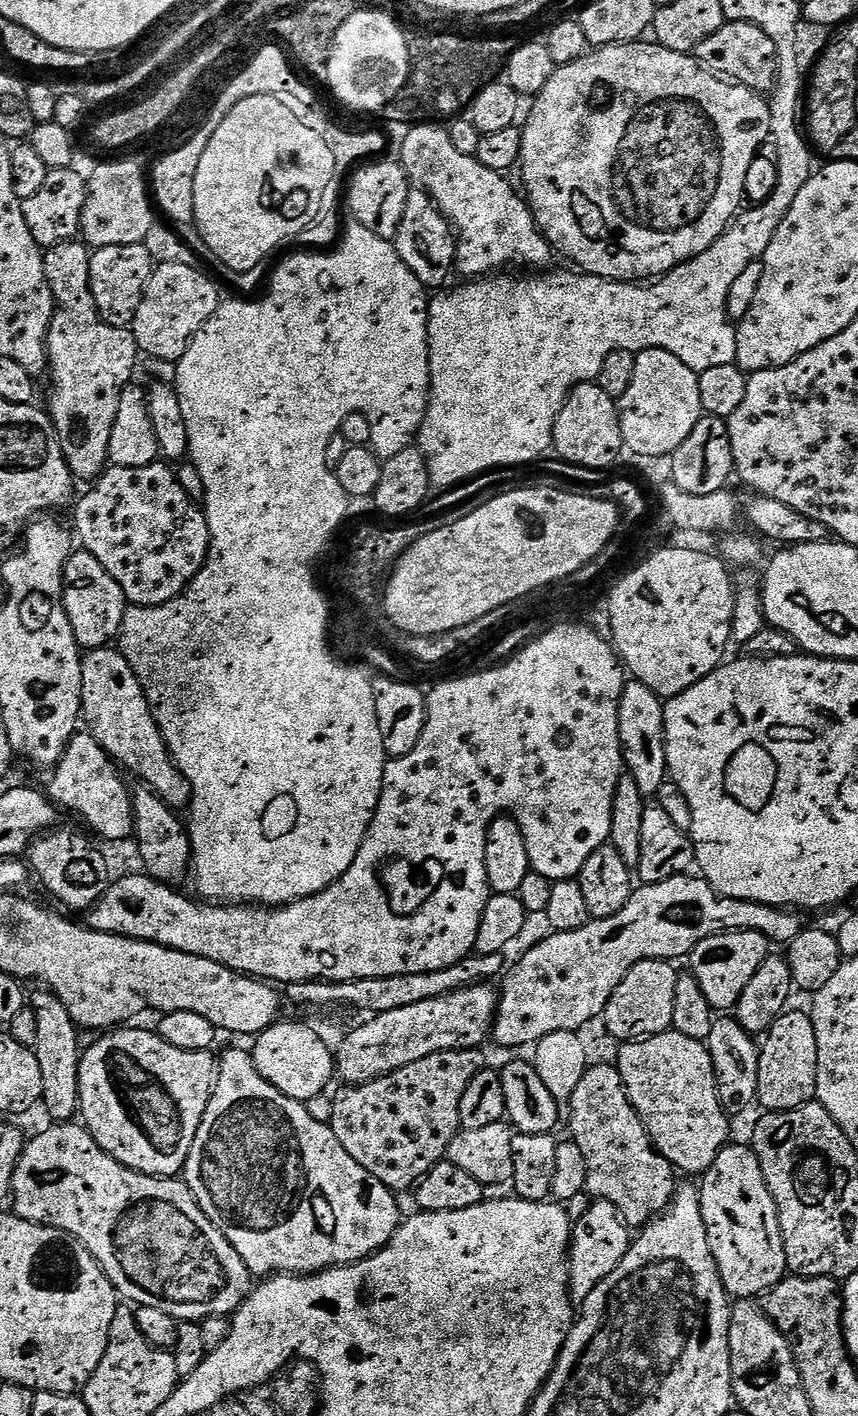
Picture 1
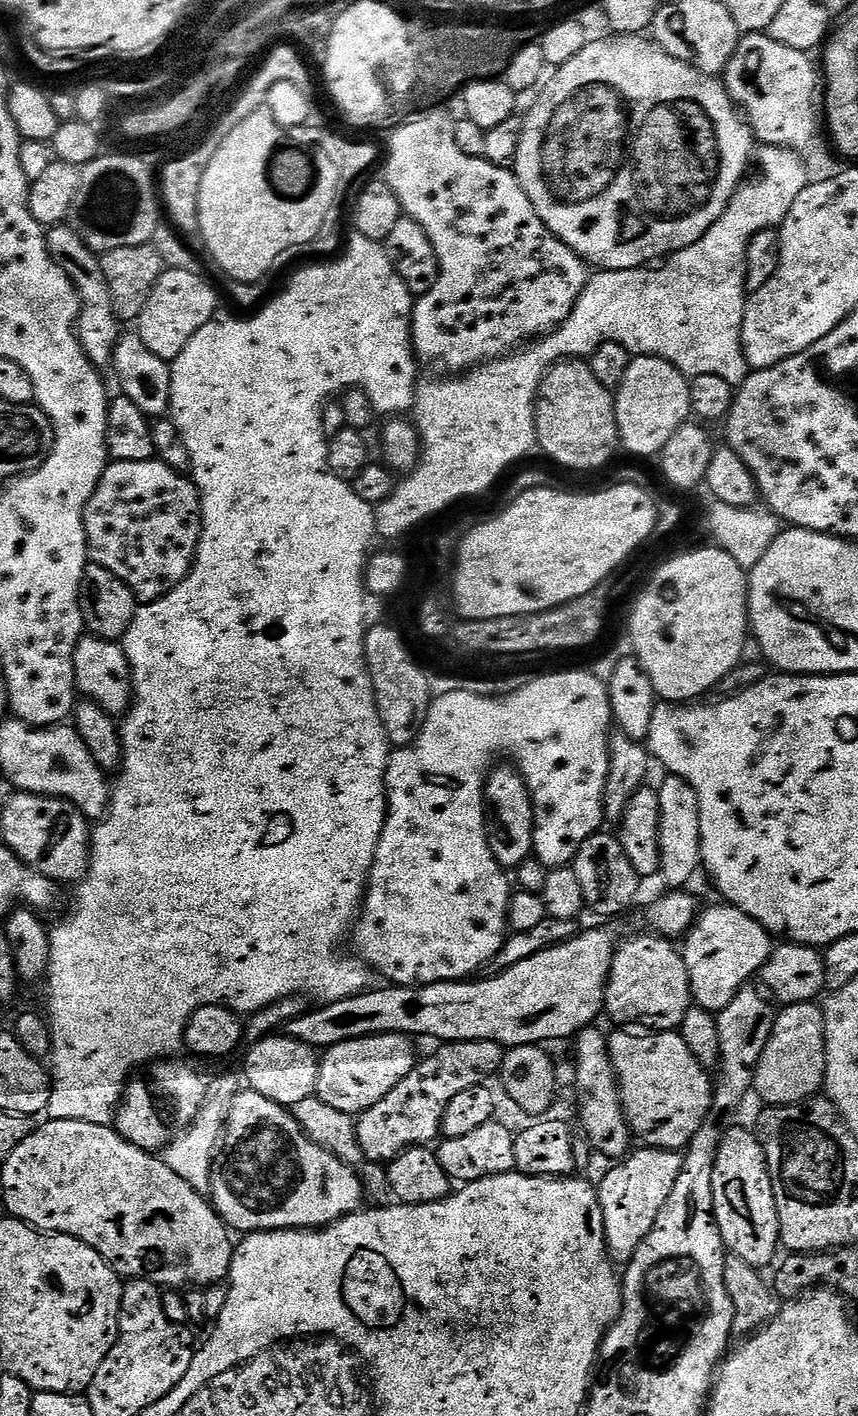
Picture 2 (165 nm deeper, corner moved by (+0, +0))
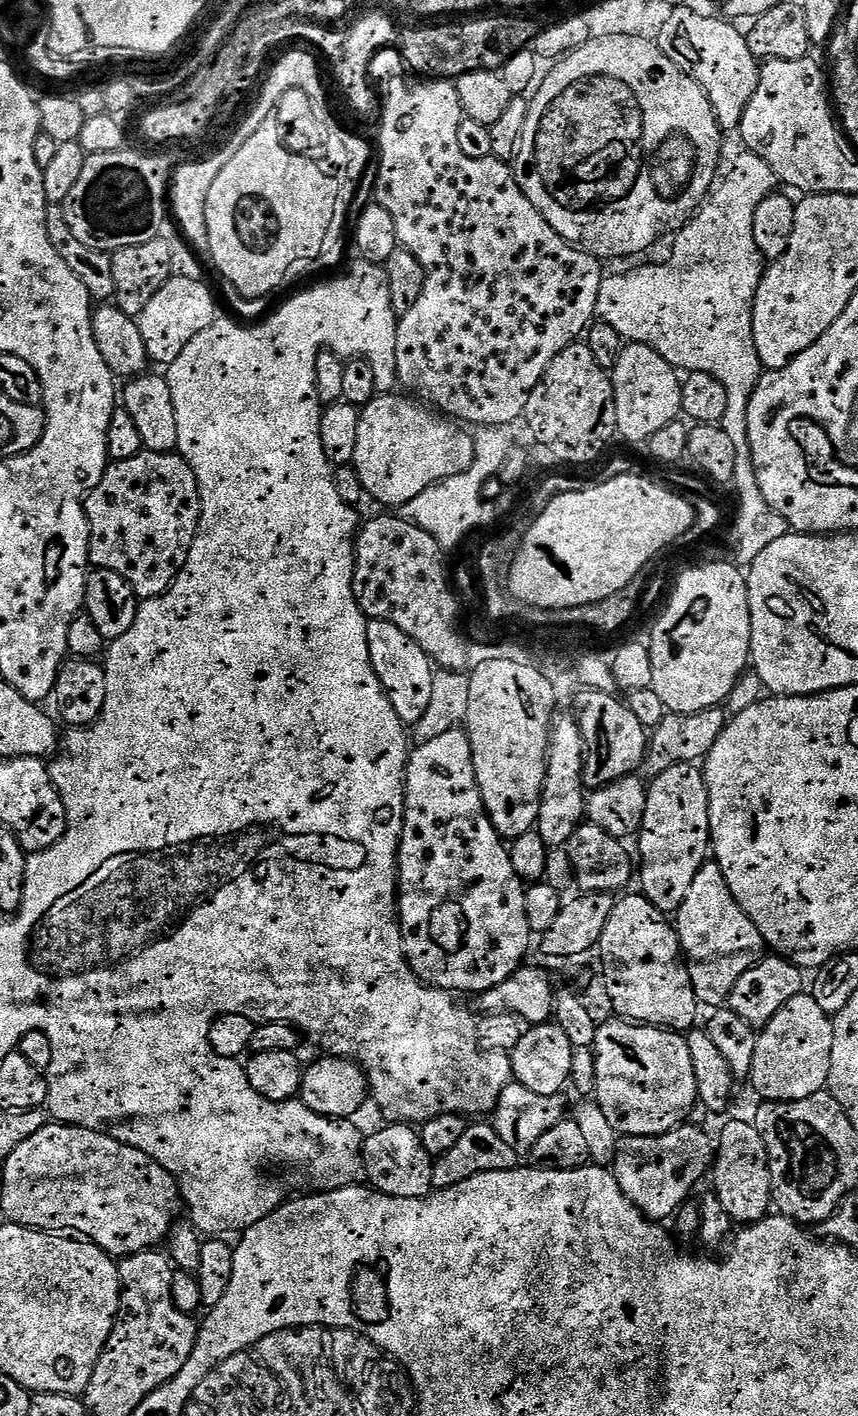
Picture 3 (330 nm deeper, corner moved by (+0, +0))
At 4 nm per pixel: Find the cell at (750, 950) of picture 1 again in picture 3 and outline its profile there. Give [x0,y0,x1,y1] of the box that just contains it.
[674,862,766,1006]

